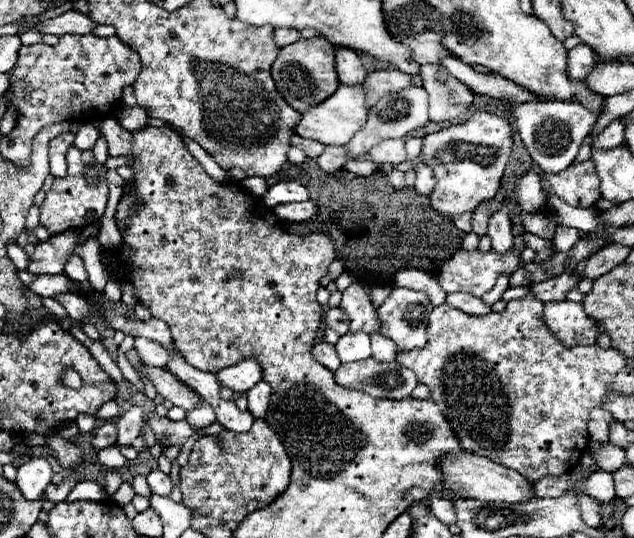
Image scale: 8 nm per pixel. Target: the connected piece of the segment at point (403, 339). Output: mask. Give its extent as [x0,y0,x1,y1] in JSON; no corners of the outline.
[378,289,432,351]

